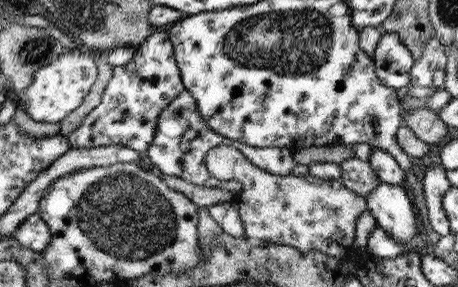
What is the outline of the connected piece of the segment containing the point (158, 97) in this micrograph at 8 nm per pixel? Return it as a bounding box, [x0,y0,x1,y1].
[68,29,184,154]

